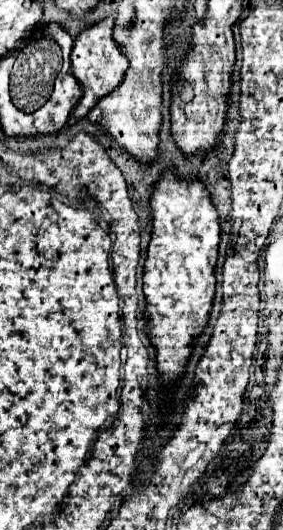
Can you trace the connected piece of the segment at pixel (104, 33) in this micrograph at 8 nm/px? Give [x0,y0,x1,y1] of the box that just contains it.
[68,16,128,124]

